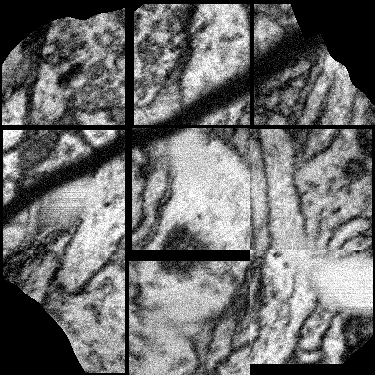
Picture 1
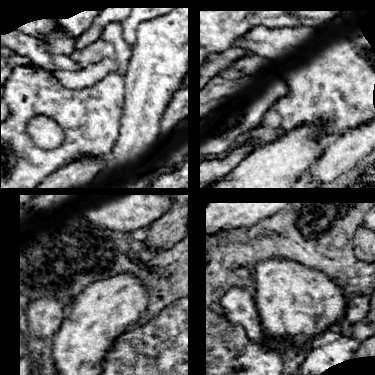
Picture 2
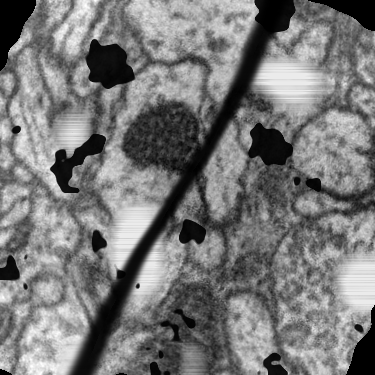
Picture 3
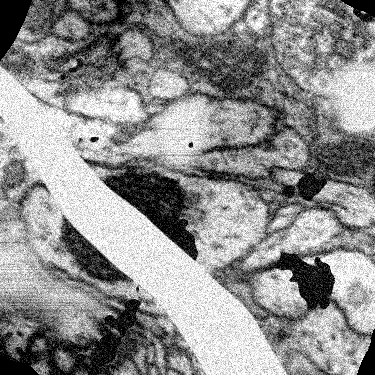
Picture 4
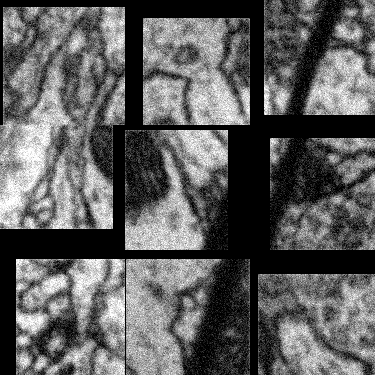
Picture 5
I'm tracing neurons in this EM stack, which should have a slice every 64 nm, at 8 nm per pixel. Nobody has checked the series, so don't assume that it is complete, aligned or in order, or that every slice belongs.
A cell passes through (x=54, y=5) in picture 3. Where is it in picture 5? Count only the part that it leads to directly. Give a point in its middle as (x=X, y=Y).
(x=11, y=27)

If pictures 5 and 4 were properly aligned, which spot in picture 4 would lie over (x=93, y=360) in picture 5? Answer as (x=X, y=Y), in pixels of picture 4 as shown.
(x=300, y=349)

